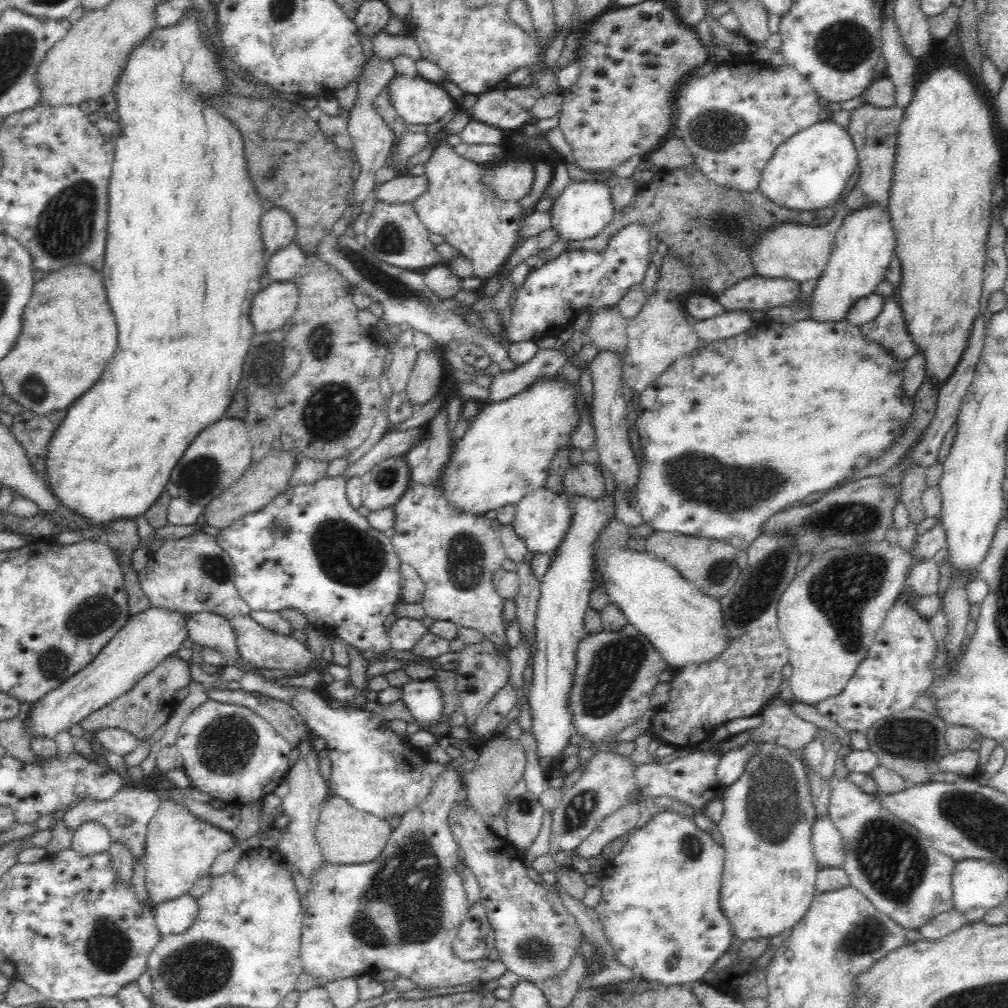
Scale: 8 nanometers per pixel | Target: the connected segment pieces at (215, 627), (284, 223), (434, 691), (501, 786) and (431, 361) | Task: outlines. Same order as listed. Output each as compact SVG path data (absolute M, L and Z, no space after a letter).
M211 612L183 613L187 636L193 643L218 649L225 664L235 664L248 670L249 666L237 662L235 632L229 620Z
M275 207L266 212L260 222L265 261L291 243L295 243L296 232L297 227L290 212Z
M433 678L408 680L402 685L402 702L410 711L420 727L436 723L443 712L444 700L438 684Z
M504 733L488 740L480 746L479 760L475 770L460 770L462 787L466 789L467 805L473 810L486 829L500 838L506 838L507 824L501 819L502 808L510 797L510 792L516 782L523 776L526 766L526 754L520 740L507 740Z
M418 350L408 386L404 390L414 406L420 407L432 400L434 392L441 384L444 375L442 375L440 358L440 351Z

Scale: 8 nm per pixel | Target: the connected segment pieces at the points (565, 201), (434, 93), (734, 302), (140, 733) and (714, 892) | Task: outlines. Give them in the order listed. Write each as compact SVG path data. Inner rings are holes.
M570 180L558 194L549 211L552 216L552 228L561 234L561 240L586 240L593 238L608 224L615 220L617 210L614 208L612 188L604 181Z
M394 73L387 84L387 97L393 110L407 124L432 124L459 102L450 97L444 87L427 81L420 75Z
M752 276L711 296L727 311L766 311L776 305L788 305L799 291L800 283L786 279L764 279Z
M172 654L145 674L135 688L110 705L104 706L100 711L88 716L88 719L85 719L80 726L84 732L100 730L100 728L120 728L140 740L146 739L152 732L167 723L169 714L177 703L174 694L185 686L189 686L190 683L188 662Z
M662 809L656 812L646 824L634 830L634 834L628 837L628 841L622 846L621 851L610 861L610 870L604 870L601 879L601 899L595 906L595 911L604 925L606 937L618 958L620 964L633 969L634 974L639 978L648 981L656 981L665 985L682 985L694 981L704 980L706 972L710 970L716 960L726 953L733 940L728 921L722 914L719 907L719 890L721 887L721 874L723 873L725 862L724 847L719 845L710 833L701 830L695 822L695 815L689 816L674 809Z

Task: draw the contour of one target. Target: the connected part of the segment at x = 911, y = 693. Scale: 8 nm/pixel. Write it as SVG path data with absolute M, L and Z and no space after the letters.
M897 600L892 606L892 610L884 618L866 658L858 664L858 668L856 668L856 672L854 672L848 685L845 686L845 690L839 696L827 699L815 706L820 714L834 721L847 733L860 733L866 737L870 728L880 720L892 719L902 715L905 711L916 709L919 699L926 696L935 682L932 666L934 666L936 656L938 656L940 642L931 633L929 619L922 618L911 607L911 604L901 600Z

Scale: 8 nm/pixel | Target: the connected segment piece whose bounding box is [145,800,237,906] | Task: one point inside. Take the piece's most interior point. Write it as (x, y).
(180, 848)

